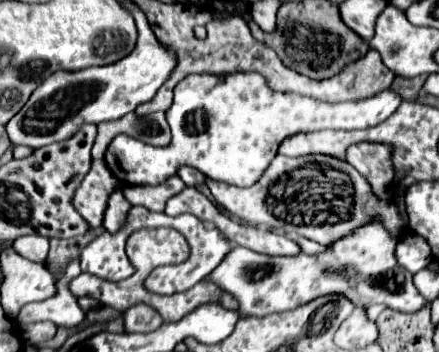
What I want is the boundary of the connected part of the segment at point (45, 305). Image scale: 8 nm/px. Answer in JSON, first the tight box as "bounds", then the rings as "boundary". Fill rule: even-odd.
{"bounds":[18,261,84,329],"boundary":[[[76,261],[68,263],[66,267],[66,275],[64,279],[56,285],[58,287],[58,295],[48,299],[48,301],[40,301],[40,303],[28,303],[20,309],[18,319],[20,323],[36,323],[36,321],[52,321],[58,327],[66,327],[66,329],[74,329],[84,321],[84,311],[78,307],[76,297],[68,291],[68,281],[72,277],[80,275],[80,267]]]}

